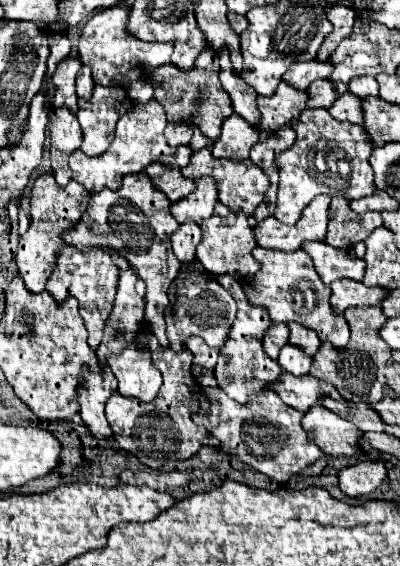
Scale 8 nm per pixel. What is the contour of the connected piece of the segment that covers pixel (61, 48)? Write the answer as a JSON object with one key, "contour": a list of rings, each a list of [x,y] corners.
{"contour":[[[63,32],[51,34],[51,36],[49,36],[49,46],[51,46],[51,56],[49,56],[49,60],[47,60],[47,78],[45,78],[45,88],[49,86],[51,72],[55,72],[59,60],[67,58],[69,52],[71,52],[71,42],[69,42],[69,38],[67,38]]]}

